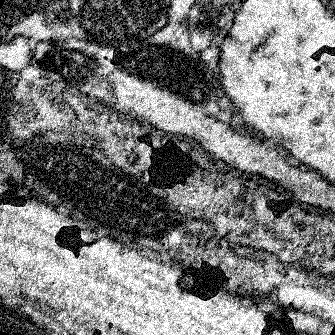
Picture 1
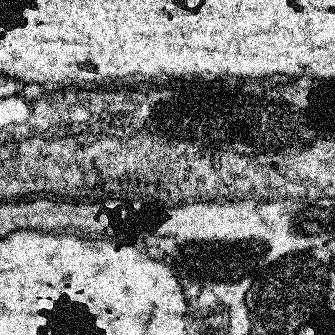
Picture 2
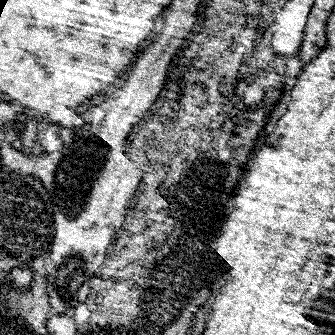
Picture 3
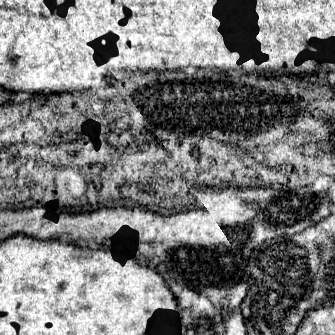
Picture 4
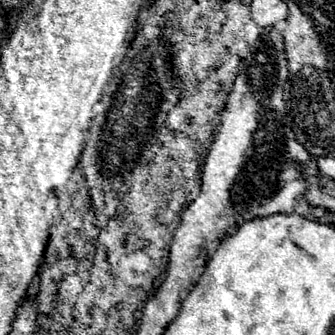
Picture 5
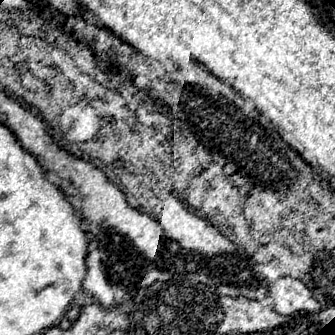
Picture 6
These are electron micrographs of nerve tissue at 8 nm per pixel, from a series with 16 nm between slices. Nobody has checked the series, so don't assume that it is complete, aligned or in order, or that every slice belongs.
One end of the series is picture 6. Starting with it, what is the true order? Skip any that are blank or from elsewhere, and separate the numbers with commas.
6, 5, 4, 1, 2, 3

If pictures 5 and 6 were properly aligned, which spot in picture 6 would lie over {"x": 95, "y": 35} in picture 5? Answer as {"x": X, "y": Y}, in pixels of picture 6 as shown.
{"x": 319, "y": 124}

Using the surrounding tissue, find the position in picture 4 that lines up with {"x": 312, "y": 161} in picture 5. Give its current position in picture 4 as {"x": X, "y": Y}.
{"x": 234, "y": 310}

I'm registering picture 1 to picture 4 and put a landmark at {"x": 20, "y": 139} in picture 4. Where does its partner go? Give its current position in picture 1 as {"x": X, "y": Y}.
{"x": 290, "y": 270}

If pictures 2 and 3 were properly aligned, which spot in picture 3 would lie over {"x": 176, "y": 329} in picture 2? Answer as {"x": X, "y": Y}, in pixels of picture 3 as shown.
{"x": 39, "y": 100}

